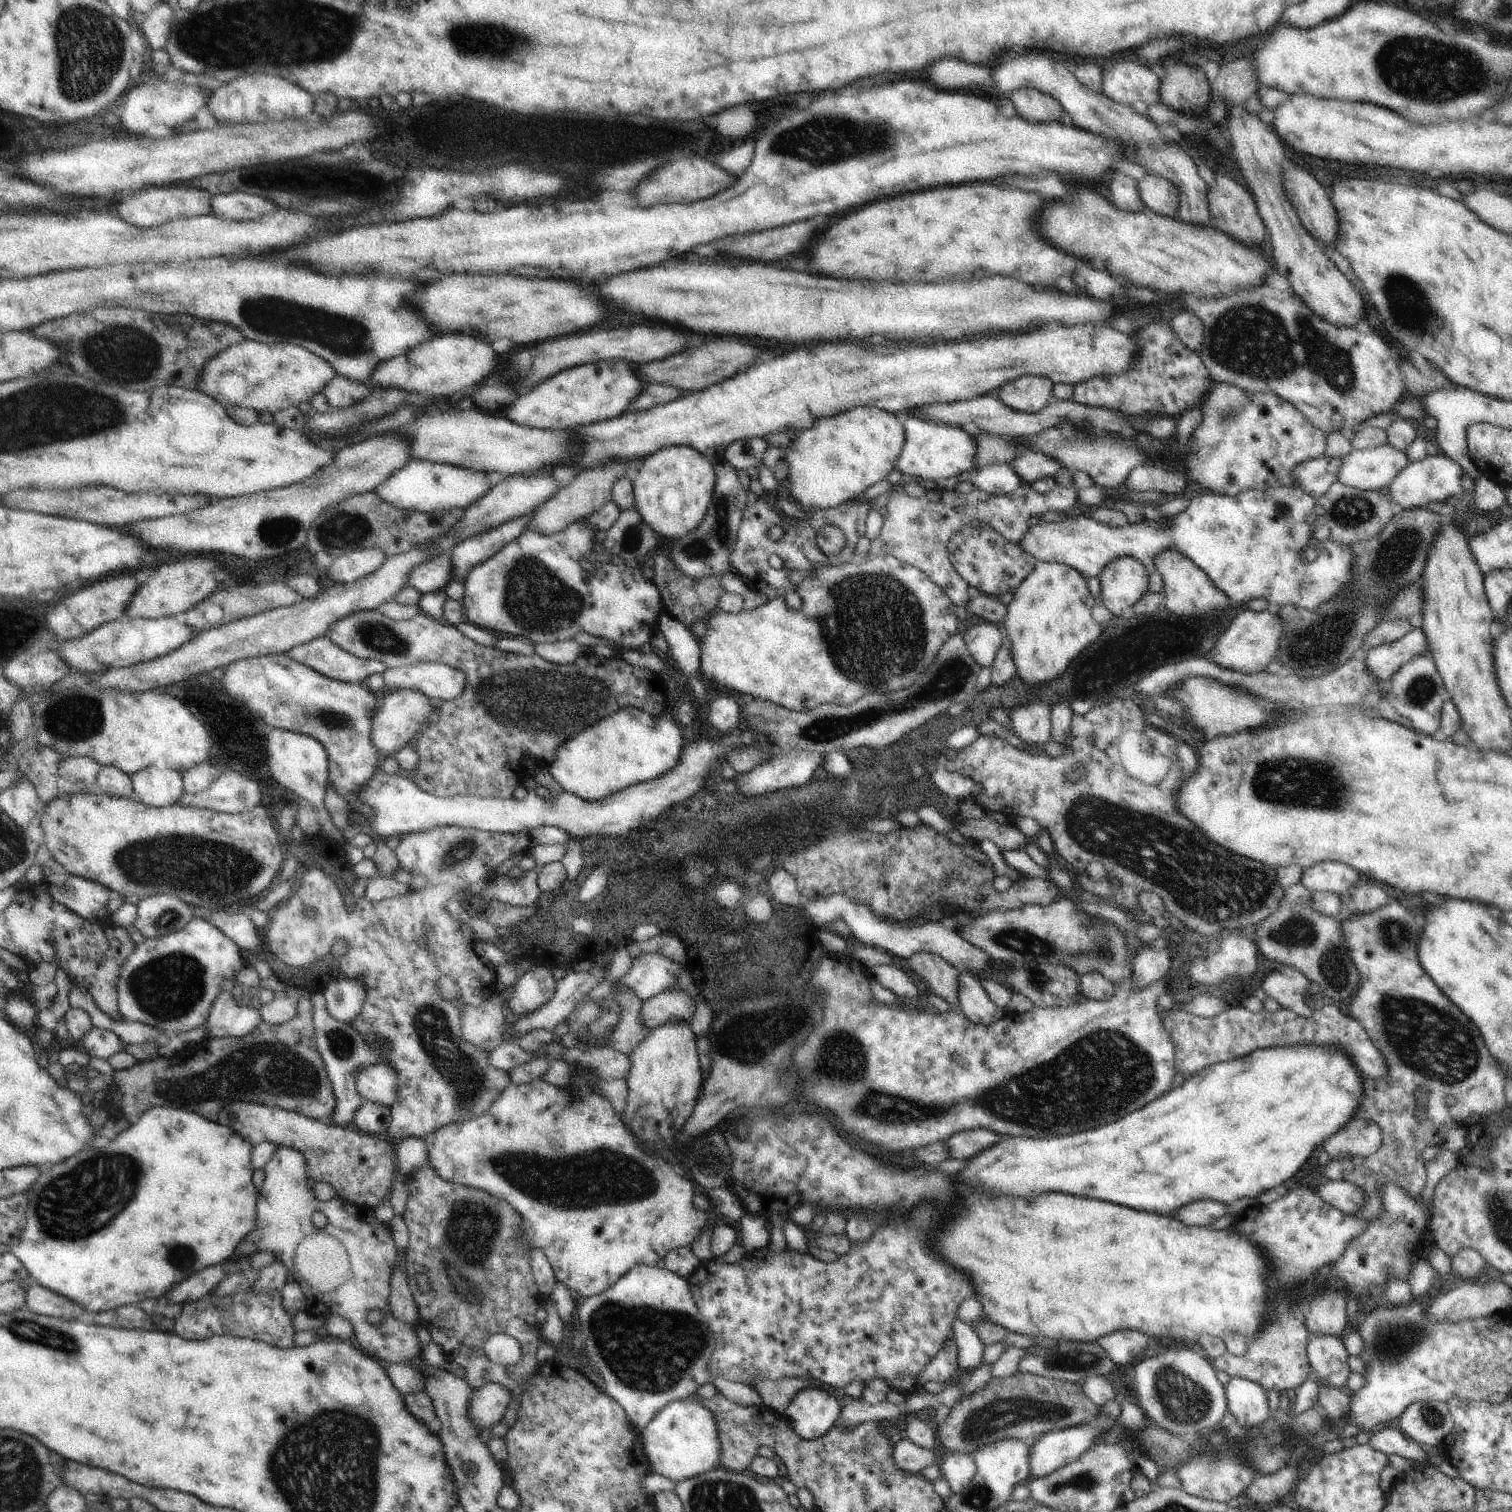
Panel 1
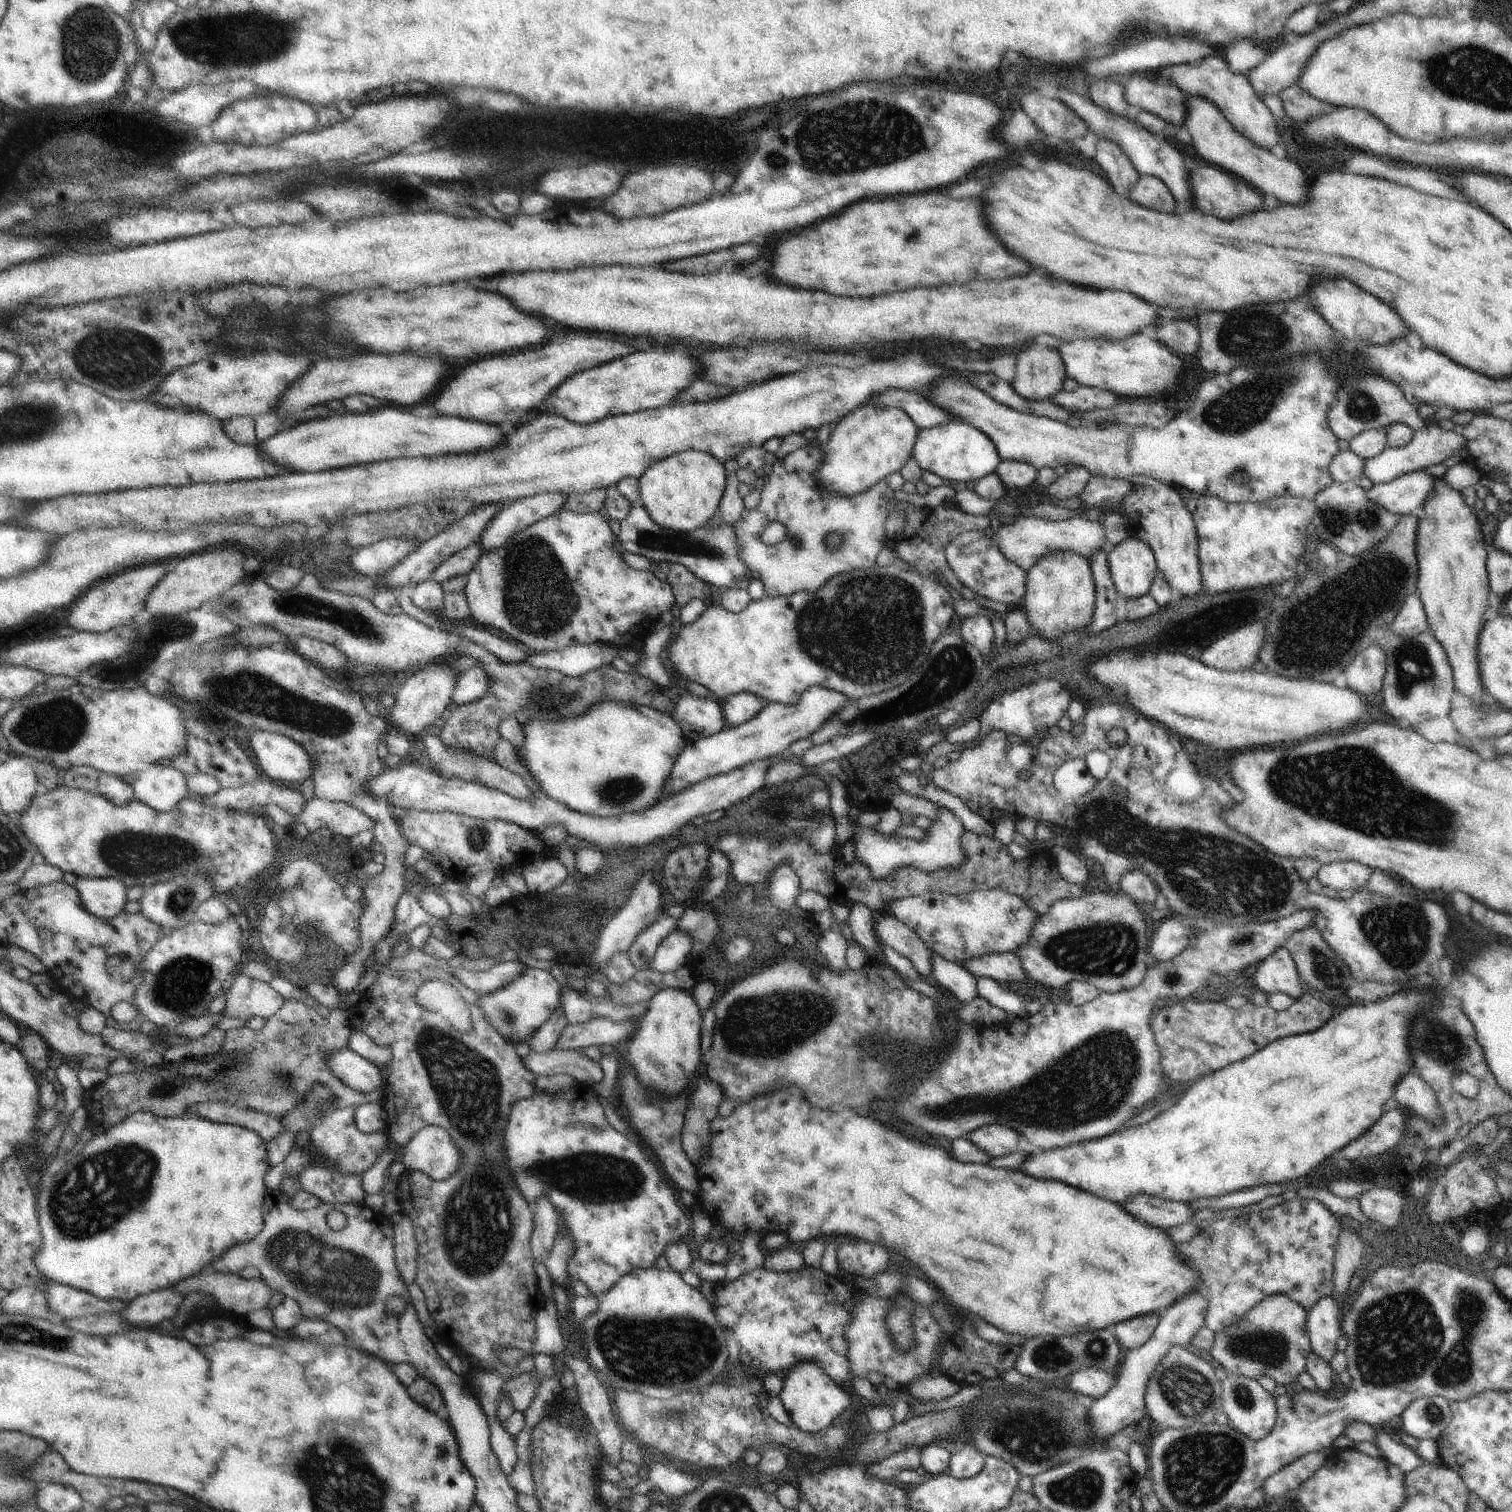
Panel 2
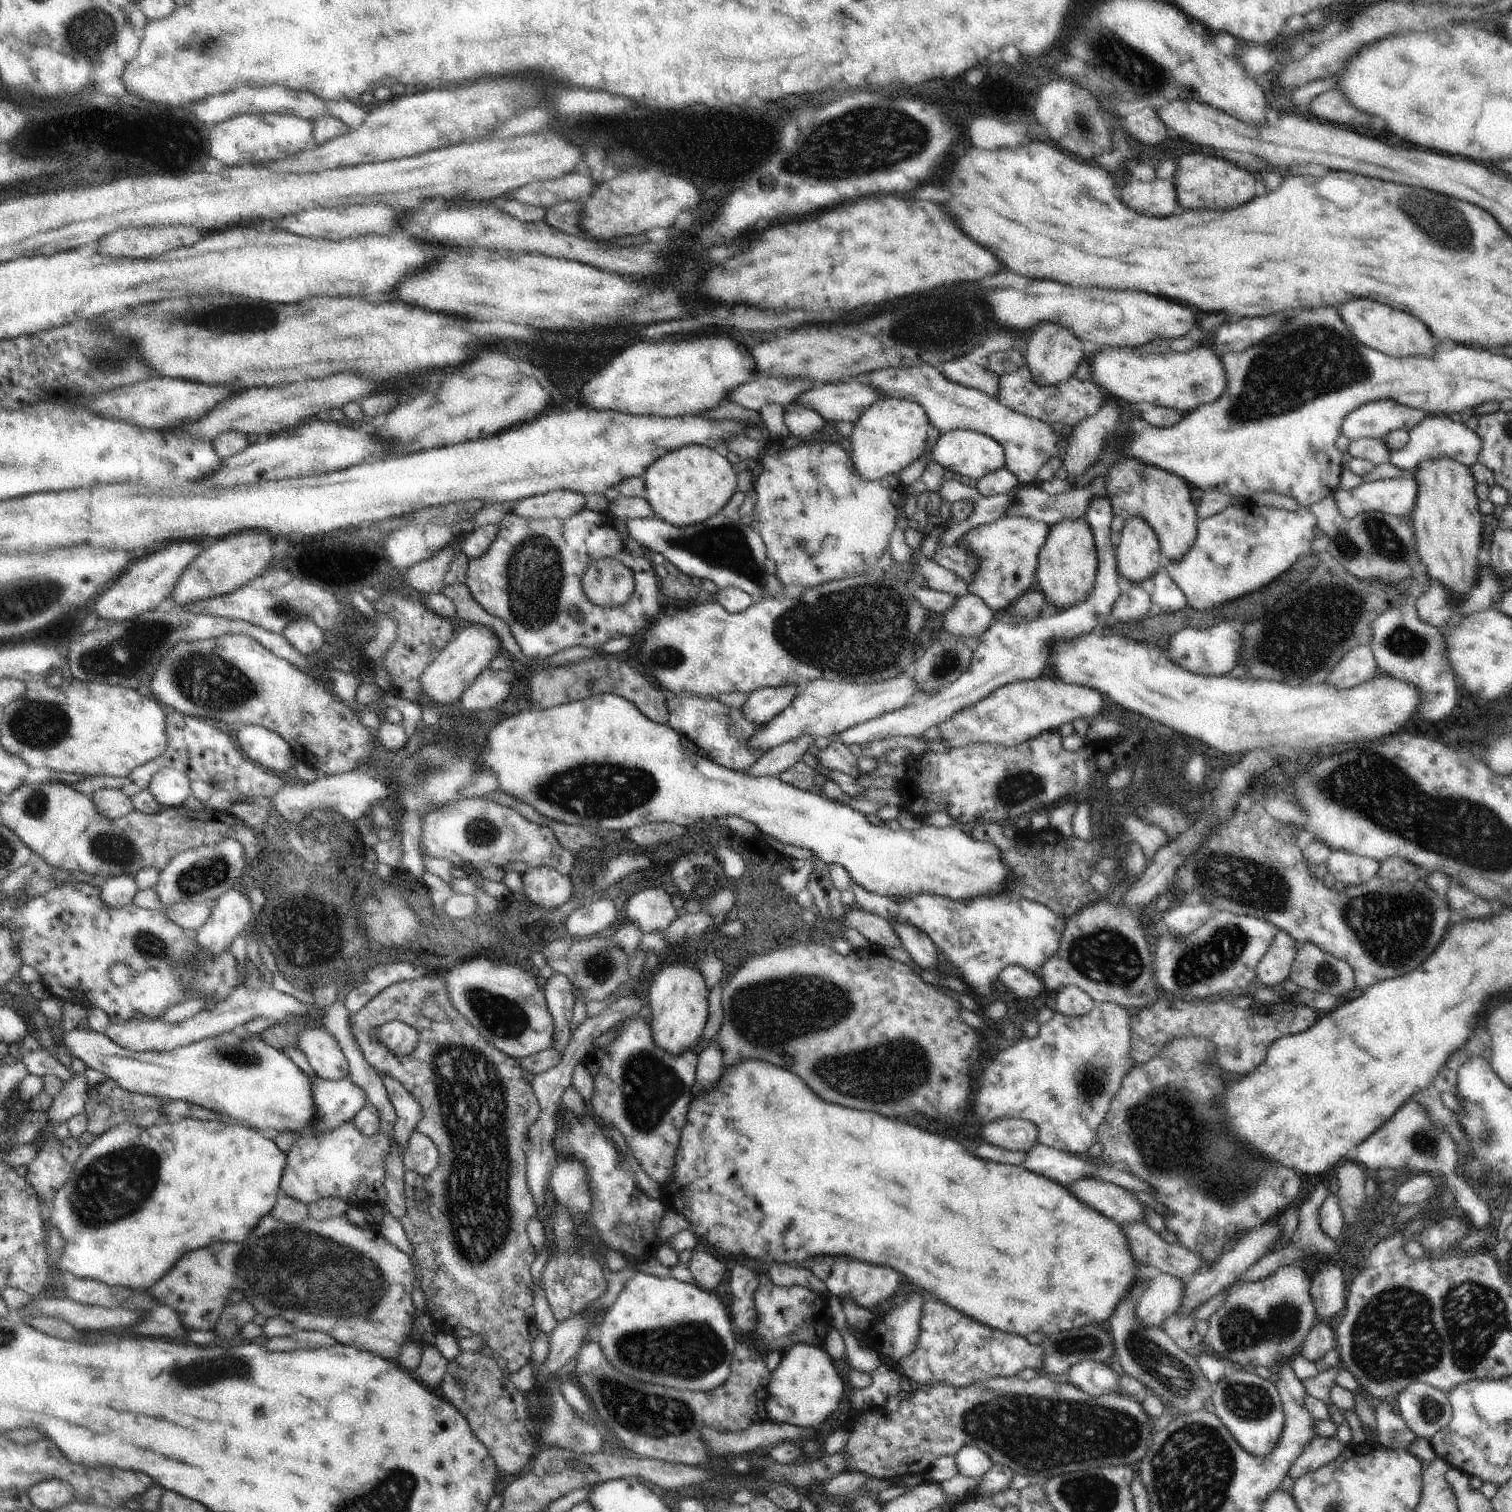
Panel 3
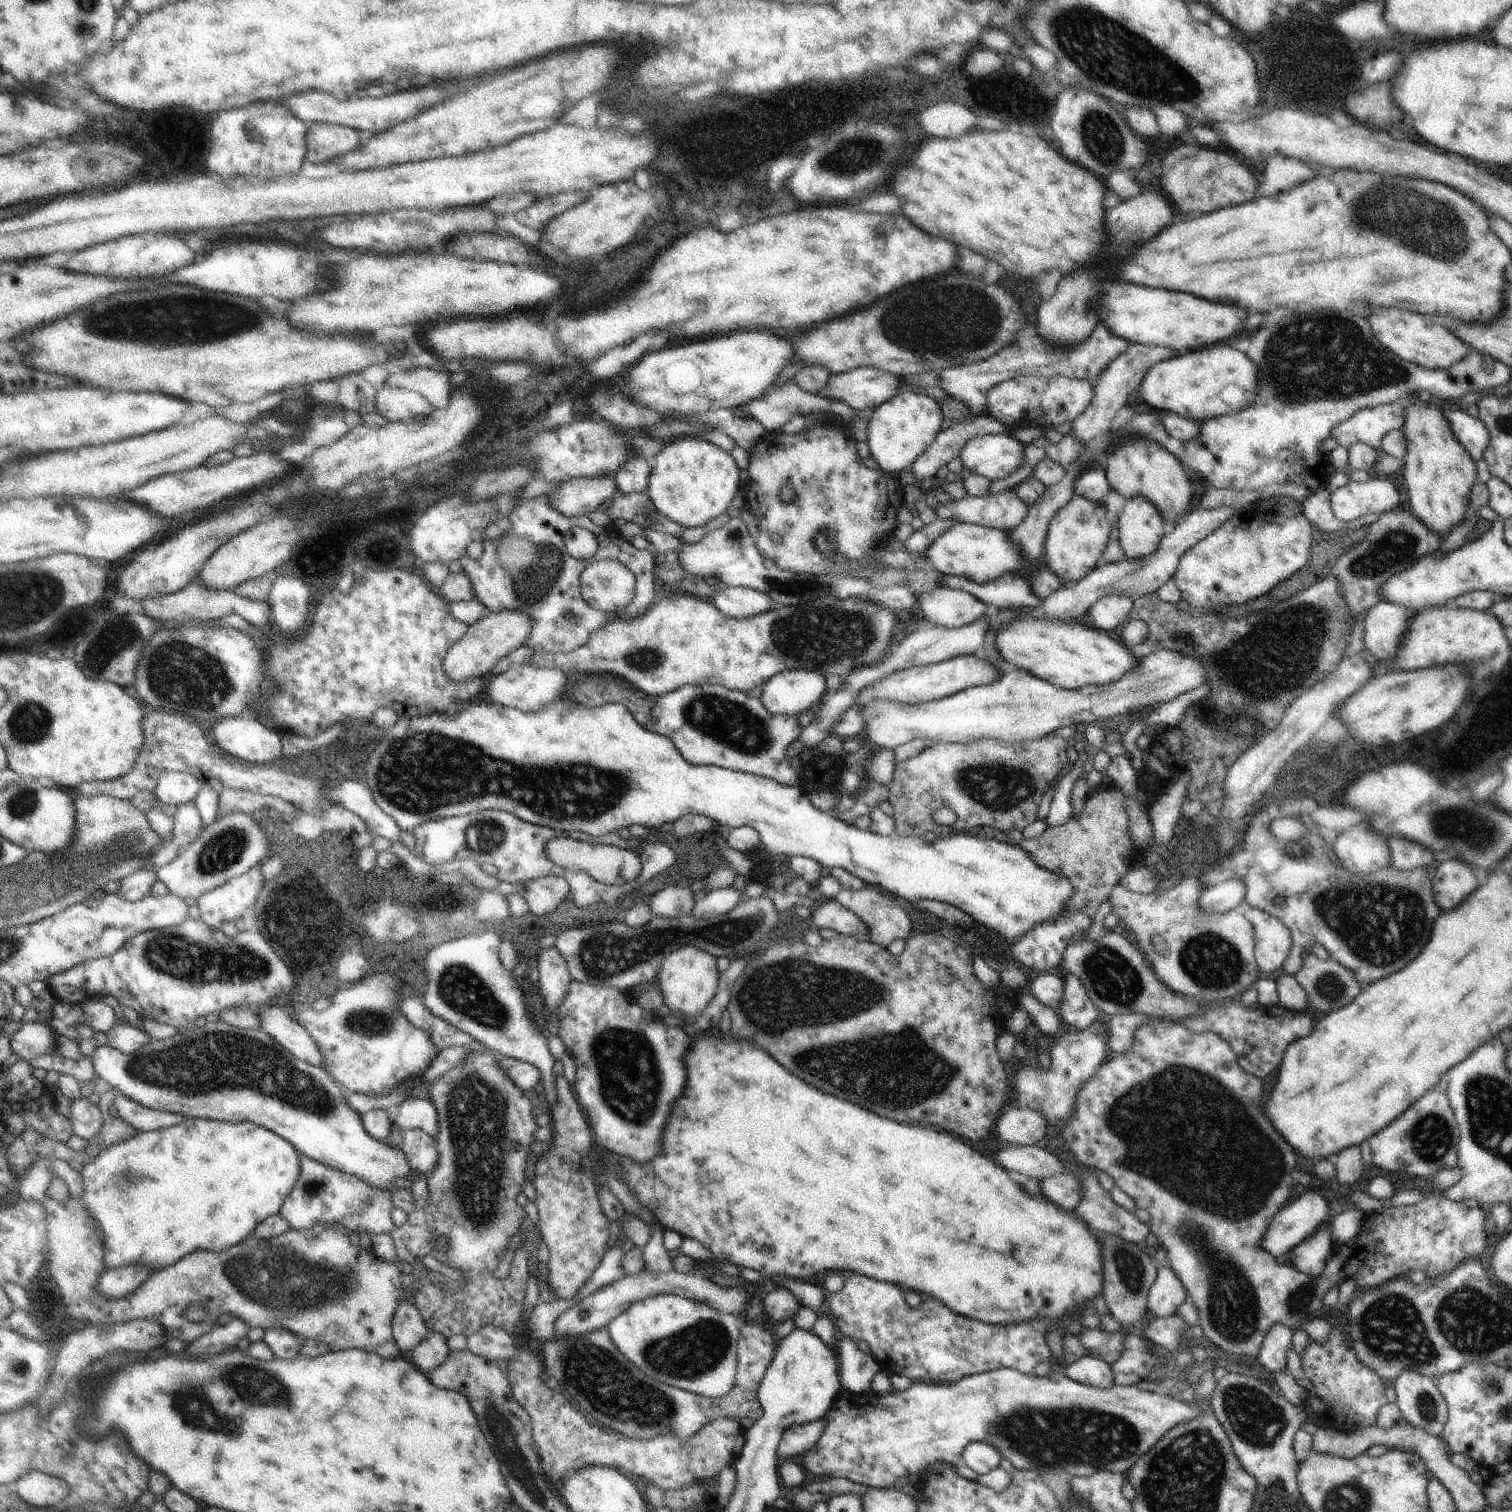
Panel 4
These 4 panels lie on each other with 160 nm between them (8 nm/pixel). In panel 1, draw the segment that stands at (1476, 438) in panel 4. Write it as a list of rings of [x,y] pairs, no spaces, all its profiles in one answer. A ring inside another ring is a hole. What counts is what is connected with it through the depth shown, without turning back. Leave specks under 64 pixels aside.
[[[1388,443],[1374,449],[1353,449],[1350,454],[1342,458],[1342,468],[1338,472],[1338,482],[1362,491],[1386,491],[1394,478],[1409,464],[1408,452],[1406,450],[1396,450]]]

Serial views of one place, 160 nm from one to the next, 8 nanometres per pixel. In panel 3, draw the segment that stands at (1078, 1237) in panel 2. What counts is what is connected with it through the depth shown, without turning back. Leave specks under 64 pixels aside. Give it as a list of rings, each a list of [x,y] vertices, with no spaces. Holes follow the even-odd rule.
[[[748,1060],[726,1068],[712,1092],[700,1092],[692,1098],[686,1118],[688,1120],[682,1129],[682,1154],[680,1150],[676,1152],[671,1182],[666,1181],[660,1185],[660,1200],[666,1211],[673,1208],[676,1214],[684,1216],[689,1222],[689,1228],[722,1254],[746,1254],[767,1267],[772,1263],[798,1266],[801,1262],[810,1260],[810,1254],[814,1258],[826,1254],[846,1254],[874,1266],[890,1266],[914,1280],[916,1286],[936,1294],[940,1300],[960,1310],[962,1314],[968,1314],[970,1318],[986,1326],[1004,1332],[1008,1330],[1010,1334],[1023,1337],[1032,1332],[1046,1332],[1048,1335],[1070,1328],[1080,1328],[1086,1324],[1102,1324],[1114,1314],[1114,1304],[1118,1304],[1118,1300],[1134,1282],[1134,1260],[1128,1252],[1128,1244],[1120,1226],[1098,1214],[1094,1208],[1078,1202],[1074,1196],[1070,1196],[1066,1188],[1022,1166],[996,1164],[976,1158],[952,1138],[932,1134],[928,1130],[920,1130],[918,1126],[890,1120],[880,1114],[828,1104],[820,1100],[796,1074],[778,1066],[770,1066],[768,1062]]]

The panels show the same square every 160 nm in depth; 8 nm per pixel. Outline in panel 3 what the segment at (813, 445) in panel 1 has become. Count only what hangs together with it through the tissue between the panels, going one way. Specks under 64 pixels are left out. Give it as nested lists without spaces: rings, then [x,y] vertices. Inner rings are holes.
[[[888,397],[873,402],[854,422],[850,438],[853,468],[867,481],[881,481],[886,476],[900,473],[924,452],[927,444],[929,418],[922,405]]]

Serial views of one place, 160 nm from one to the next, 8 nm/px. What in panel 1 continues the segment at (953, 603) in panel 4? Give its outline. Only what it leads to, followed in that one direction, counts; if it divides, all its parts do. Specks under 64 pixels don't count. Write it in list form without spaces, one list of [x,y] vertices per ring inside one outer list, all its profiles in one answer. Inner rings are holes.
[[[976,624],[964,634],[966,648],[980,668],[992,667],[1005,635],[1002,627],[994,624]]]

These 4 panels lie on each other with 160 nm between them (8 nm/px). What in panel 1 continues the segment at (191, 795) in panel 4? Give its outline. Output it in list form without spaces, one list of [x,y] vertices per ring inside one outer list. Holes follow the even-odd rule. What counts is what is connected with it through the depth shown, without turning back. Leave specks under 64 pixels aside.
[[[148,766],[131,776],[135,801],[154,807],[170,807],[182,796],[183,776],[170,768]]]

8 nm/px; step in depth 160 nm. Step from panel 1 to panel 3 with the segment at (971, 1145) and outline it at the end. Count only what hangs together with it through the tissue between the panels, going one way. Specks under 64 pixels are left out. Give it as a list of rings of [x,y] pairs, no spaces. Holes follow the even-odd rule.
[[[1018,1117],[997,1118],[982,1130],[982,1136],[986,1138],[986,1142],[1025,1153],[1038,1144],[1038,1135],[1036,1124]]]

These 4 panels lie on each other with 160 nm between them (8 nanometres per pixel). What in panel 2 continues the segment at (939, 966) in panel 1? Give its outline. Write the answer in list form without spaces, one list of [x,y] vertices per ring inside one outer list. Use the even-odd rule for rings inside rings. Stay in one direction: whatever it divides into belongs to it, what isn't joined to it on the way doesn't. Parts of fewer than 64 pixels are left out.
[[[882,912],[876,920],[876,934],[883,944],[888,944],[890,948],[909,958],[920,975],[931,980],[931,954],[934,952],[906,924]]]

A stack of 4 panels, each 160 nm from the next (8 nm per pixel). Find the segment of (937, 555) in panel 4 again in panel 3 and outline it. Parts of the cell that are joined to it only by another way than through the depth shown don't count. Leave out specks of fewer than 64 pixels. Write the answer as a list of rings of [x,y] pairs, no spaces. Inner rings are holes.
[[[1004,516],[969,530],[956,543],[973,553],[979,564],[969,582],[969,592],[982,598],[997,615],[1006,610],[1035,580],[1033,571],[1050,529],[1044,521]]]

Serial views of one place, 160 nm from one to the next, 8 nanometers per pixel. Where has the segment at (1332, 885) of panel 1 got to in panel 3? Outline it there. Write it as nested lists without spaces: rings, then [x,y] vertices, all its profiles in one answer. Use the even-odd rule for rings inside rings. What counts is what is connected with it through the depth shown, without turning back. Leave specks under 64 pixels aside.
[[[1347,850],[1332,851],[1327,860],[1328,870],[1336,880],[1347,885],[1358,886],[1374,878],[1379,872],[1381,862],[1366,858]]]

